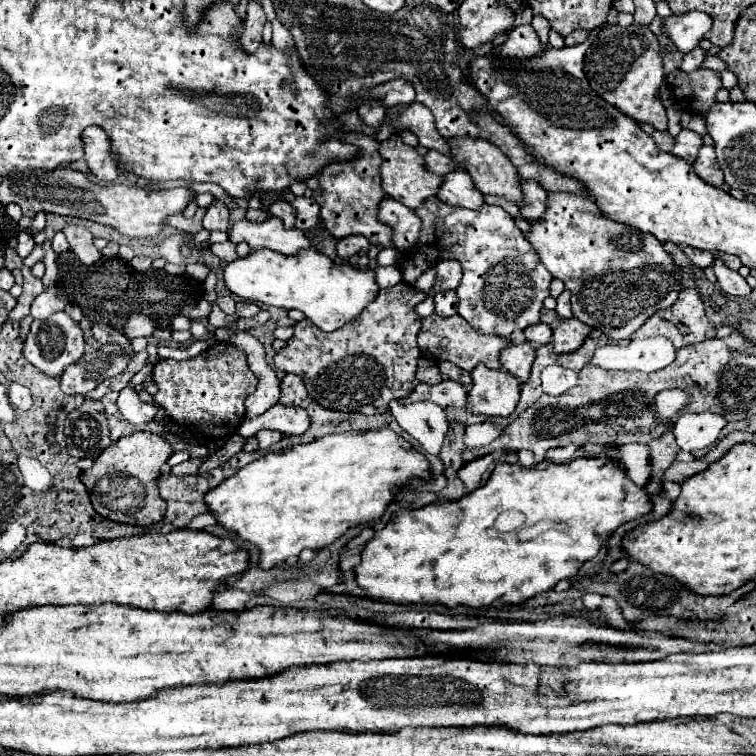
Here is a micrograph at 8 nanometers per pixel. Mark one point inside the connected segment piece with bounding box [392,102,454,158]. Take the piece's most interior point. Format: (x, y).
(418, 118)

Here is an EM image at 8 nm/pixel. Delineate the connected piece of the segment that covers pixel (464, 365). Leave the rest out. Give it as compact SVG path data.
M432 314L432 316L424 318L418 338L420 338L420 350L422 350L424 358L428 356L434 362L450 360L466 372L472 372L478 362L484 362L488 368L494 368L494 370L502 368L498 362L498 354L506 346L510 346L508 338L500 338L494 334L482 334L476 328L472 328L466 320L462 320L462 316L458 316L458 314L454 314L454 316Z

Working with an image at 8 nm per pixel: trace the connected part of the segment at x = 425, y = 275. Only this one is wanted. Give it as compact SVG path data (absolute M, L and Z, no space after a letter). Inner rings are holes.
M428 268L426 272L422 272L422 276L414 284L414 288L418 288L424 294L430 292L430 286L434 286L434 268Z

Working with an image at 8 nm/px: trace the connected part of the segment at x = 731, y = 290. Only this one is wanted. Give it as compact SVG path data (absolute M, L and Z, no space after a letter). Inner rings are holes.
M716 260L712 264L712 268L714 268L714 274L718 278L718 284L720 284L722 292L726 292L730 296L748 296L752 292L748 282L738 272L734 272L728 266L724 266L720 260Z

